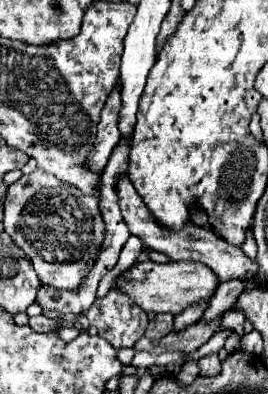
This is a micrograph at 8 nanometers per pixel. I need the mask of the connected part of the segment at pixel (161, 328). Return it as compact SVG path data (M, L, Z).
M170 313L157 314L156 319L149 322L146 337L158 341L158 339L162 339L164 335L172 333L172 325L174 325L174 315L170 315Z

